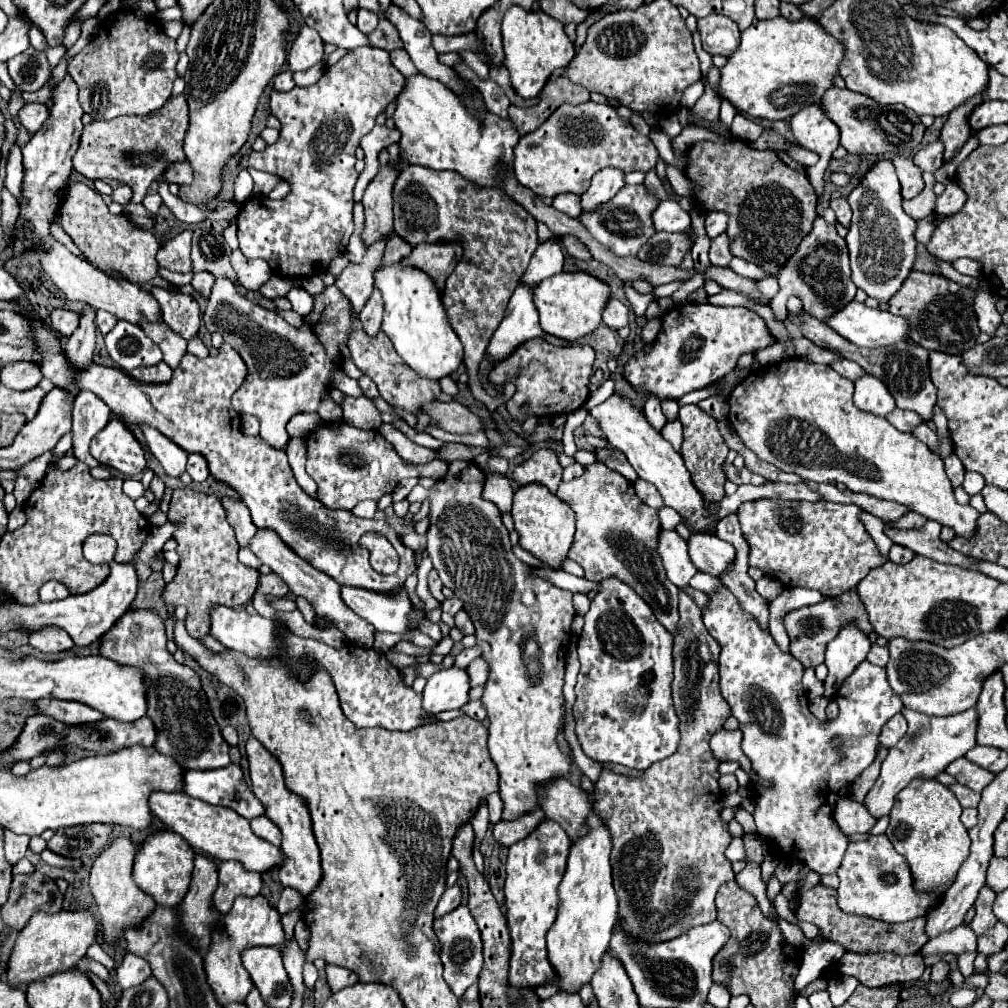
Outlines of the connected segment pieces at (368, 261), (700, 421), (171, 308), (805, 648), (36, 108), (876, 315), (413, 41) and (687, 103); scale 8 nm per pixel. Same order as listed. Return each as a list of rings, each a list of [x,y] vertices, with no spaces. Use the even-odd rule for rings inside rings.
[[[378,241],[368,247],[366,257],[362,263],[350,263],[342,275],[336,279],[338,289],[350,299],[350,305],[354,309],[354,315],[360,313],[360,309],[366,305],[366,301],[372,295],[374,289],[374,269],[380,265],[380,257],[384,255],[384,241]]]
[[[684,405],[678,413],[678,419],[682,421],[684,425],[684,443],[682,443],[682,459],[684,459],[684,465],[686,469],[690,471],[692,475],[692,481],[696,485],[696,489],[702,493],[706,505],[716,511],[718,509],[718,503],[722,501],[724,497],[724,483],[726,483],[726,475],[722,471],[722,463],[728,455],[728,447],[718,431],[718,421],[704,413],[698,405]]]
[[[154,287],[150,293],[158,299],[162,313],[164,313],[164,323],[184,339],[190,339],[198,333],[200,323],[202,323],[202,311],[198,301],[192,295],[170,295],[166,289]]]
[[[852,589],[850,593],[846,593],[846,595],[840,595],[840,597],[834,597],[834,599],[826,599],[824,603],[788,611],[788,613],[782,617],[782,623],[784,623],[784,627],[786,627],[786,633],[788,633],[790,641],[794,641],[794,657],[796,657],[804,667],[816,667],[816,665],[824,663],[826,645],[838,635],[838,629],[840,629],[842,625],[846,625],[846,621],[854,621],[854,623],[860,625],[866,633],[872,631],[872,625],[868,623],[868,617],[866,617],[866,609],[864,609],[858,593],[854,593],[854,589]]]
[[[40,103],[24,105],[18,113],[18,119],[28,133],[38,131],[40,125],[46,121],[46,117],[48,117],[48,105],[40,105]]]
[[[852,301],[828,321],[836,333],[860,347],[890,347],[910,339],[910,321],[886,309],[870,309]]]
[[[390,3],[386,9],[386,19],[394,23],[398,29],[404,49],[410,53],[412,63],[420,73],[426,73],[428,77],[434,77],[438,81],[444,81],[446,87],[450,87],[456,95],[464,93],[466,87],[460,83],[454,75],[454,69],[448,65],[442,65],[438,61],[438,53],[432,47],[432,33],[426,29],[422,21],[412,19],[402,7]]]
[[[702,81],[690,85],[690,87],[686,89],[686,93],[682,95],[682,107],[688,107],[688,109],[694,107],[694,103],[696,103],[702,95],[704,95],[704,83],[702,83]]]

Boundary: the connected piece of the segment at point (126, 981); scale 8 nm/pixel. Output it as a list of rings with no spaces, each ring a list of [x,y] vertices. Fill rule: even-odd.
[[[126,951],[124,961],[116,969],[116,979],[118,979],[118,985],[120,985],[122,991],[144,983],[150,975],[152,975],[150,965],[142,957],[138,957],[130,951]]]

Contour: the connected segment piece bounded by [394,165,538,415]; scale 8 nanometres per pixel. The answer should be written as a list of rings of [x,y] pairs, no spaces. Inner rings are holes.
[[[406,165],[394,185],[394,233],[406,237],[410,245],[462,237],[464,255],[454,273],[446,279],[442,301],[446,305],[450,325],[464,345],[470,390],[492,415],[515,393],[516,377],[505,384],[501,397],[492,397],[478,383],[478,363],[484,357],[490,337],[504,319],[508,301],[520,283],[534,249],[538,247],[536,219],[502,189],[478,187],[454,171]]]

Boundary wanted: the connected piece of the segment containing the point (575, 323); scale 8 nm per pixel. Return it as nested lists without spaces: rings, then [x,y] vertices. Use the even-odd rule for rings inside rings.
[[[562,271],[562,273],[542,281],[534,289],[534,303],[538,305],[542,329],[546,333],[562,337],[566,341],[576,341],[576,339],[584,337],[586,333],[592,333],[596,327],[600,327],[602,313],[604,313],[610,297],[612,295],[610,295],[608,283],[604,283],[598,277],[584,273],[584,271],[576,271],[576,273]]]

